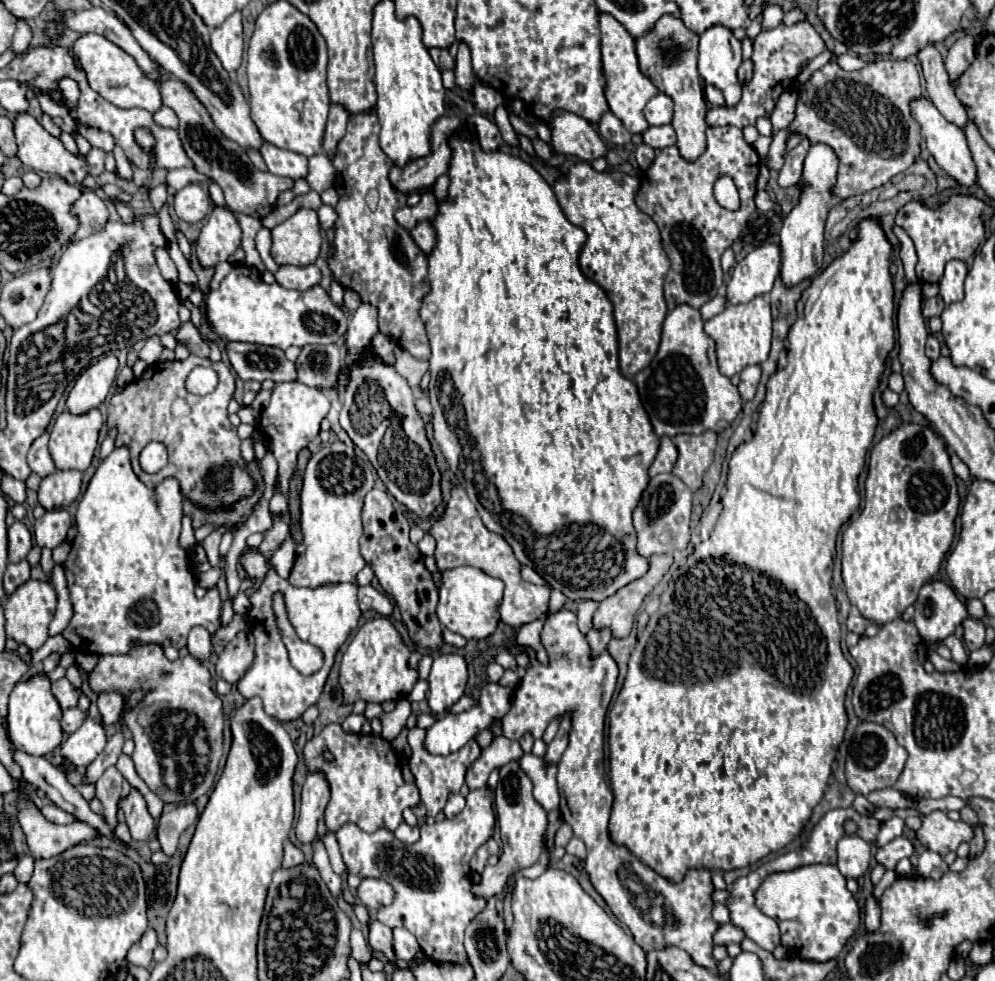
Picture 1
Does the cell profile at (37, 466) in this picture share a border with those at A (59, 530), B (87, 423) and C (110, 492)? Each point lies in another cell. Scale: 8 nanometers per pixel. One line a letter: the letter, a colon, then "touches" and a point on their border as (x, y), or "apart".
A: apart
B: touches (49, 451)
C: apart

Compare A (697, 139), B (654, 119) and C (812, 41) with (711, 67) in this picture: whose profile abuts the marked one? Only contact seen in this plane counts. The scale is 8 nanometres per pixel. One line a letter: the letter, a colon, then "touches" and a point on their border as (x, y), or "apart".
A: touches (697, 60)
B: apart
C: touches (738, 101)

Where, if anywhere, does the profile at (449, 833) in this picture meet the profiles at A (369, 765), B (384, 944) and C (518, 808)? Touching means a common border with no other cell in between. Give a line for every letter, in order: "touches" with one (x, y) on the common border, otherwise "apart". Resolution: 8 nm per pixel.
A: touches (362, 829)
B: touches (383, 923)
C: touches (475, 895)

